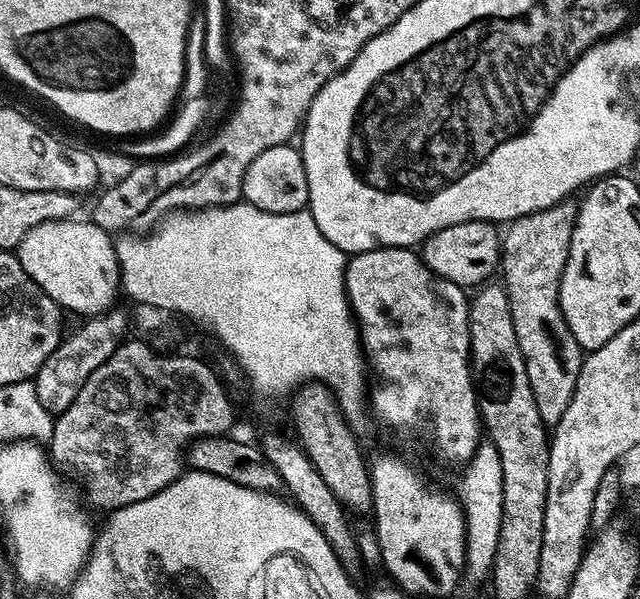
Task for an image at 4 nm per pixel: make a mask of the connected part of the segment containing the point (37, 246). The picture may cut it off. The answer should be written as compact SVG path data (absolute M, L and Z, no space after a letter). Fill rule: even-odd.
M59 219L43 222L25 233L16 248L24 271L60 308L91 317L103 314L118 295L119 263L111 234L89 220Z

